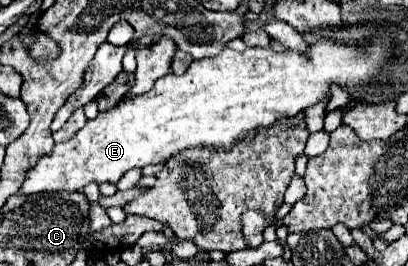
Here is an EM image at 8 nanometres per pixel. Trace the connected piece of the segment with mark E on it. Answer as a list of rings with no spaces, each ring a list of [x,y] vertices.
[[[373,37],[367,47],[351,47],[331,43],[329,39],[319,39],[311,45],[309,61],[299,53],[273,53],[271,47],[247,47],[243,53],[233,49],[223,49],[213,59],[199,59],[189,65],[183,75],[165,75],[161,77],[151,91],[121,99],[113,109],[101,111],[95,119],[87,121],[85,127],[73,135],[65,143],[57,143],[53,151],[41,157],[29,173],[25,173],[25,181],[19,187],[19,195],[35,195],[35,193],[51,193],[51,191],[81,191],[89,183],[117,183],[129,169],[147,167],[167,161],[171,155],[181,153],[191,147],[225,147],[235,143],[241,135],[253,135],[261,125],[273,125],[281,117],[297,115],[305,111],[313,103],[323,97],[331,97],[329,83],[339,83],[343,89],[359,89],[361,81],[373,77],[379,69],[387,69],[387,57],[391,57],[391,39],[389,37]]]

